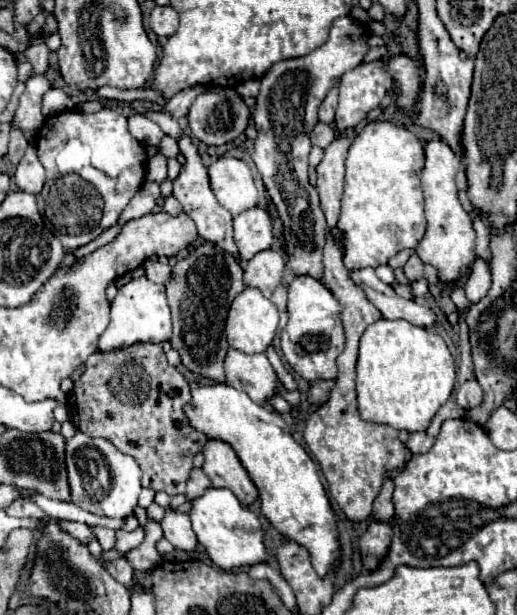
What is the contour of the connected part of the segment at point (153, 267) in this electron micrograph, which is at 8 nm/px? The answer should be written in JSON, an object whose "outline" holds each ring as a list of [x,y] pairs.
{"outline":[[[149,259],[143,267],[145,267],[145,277],[151,279],[153,283],[165,285],[171,279],[171,265],[163,265],[159,261],[151,261]]]}

